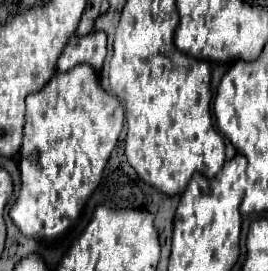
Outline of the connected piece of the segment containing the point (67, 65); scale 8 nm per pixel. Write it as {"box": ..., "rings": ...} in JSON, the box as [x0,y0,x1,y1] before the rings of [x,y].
{"box":[57,31,107,73],"rings":[[[93,31],[79,39],[69,39],[57,61],[57,71],[65,73],[79,63],[87,63],[99,71],[103,67],[105,53],[107,53],[107,35],[103,31]]]}

